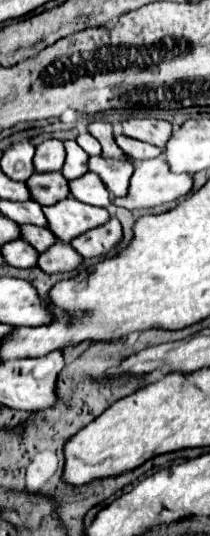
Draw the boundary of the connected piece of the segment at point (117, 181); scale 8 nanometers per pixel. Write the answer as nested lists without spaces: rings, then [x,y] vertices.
[[[92,156],[88,160],[88,170],[100,176],[112,196],[126,196],[128,180],[132,176],[132,164],[128,164],[128,160],[108,160],[102,156]]]

